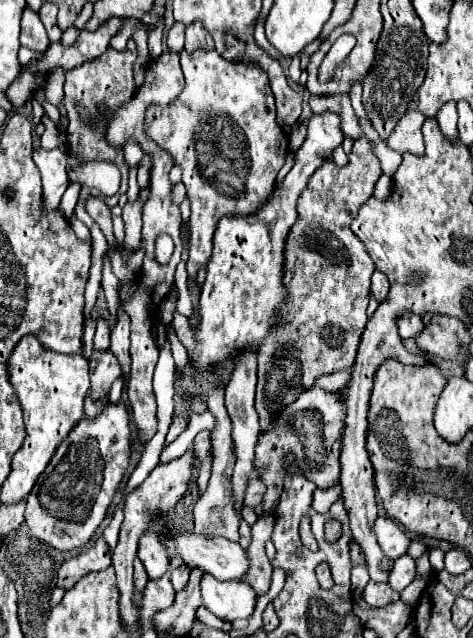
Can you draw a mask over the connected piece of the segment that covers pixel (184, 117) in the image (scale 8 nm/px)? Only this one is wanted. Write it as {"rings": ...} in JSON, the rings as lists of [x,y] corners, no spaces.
{"rings":[[[199,50],[181,54],[181,68],[185,74],[185,88],[179,98],[169,106],[149,106],[145,112],[145,134],[167,150],[175,164],[183,170],[183,184],[191,204],[191,246],[187,272],[189,280],[197,278],[201,266],[211,258],[213,234],[219,218],[223,216],[251,216],[267,204],[275,190],[275,178],[285,164],[289,138],[277,124],[275,98],[269,78],[261,68],[247,66],[245,62],[225,60],[217,50]]]}

